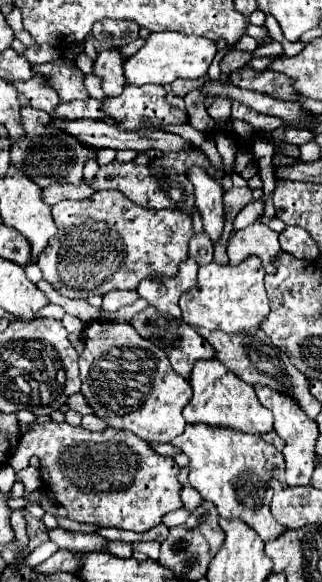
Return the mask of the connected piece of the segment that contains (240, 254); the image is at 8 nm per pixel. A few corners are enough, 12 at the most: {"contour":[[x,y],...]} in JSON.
{"contour":[[258,221],[228,241],[230,265],[254,255],[276,273],[278,233]]}

